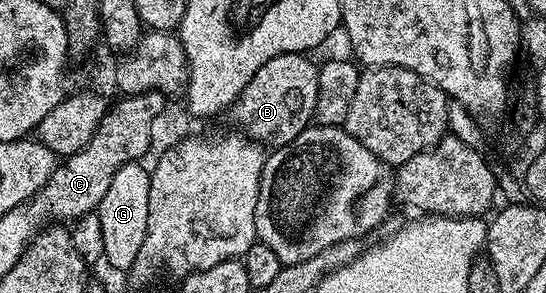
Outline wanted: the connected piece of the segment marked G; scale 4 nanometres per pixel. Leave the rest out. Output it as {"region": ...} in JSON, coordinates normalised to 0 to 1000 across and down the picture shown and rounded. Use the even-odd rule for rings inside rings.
{"region":[[[260,553],[227,560],[211,590],[201,638],[183,686],[176,724],[189,785],[190,894],[222,932],[234,928],[267,812],[271,696],[275,689],[275,587]]]}

